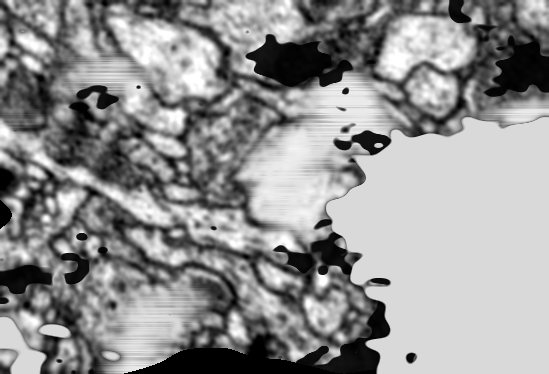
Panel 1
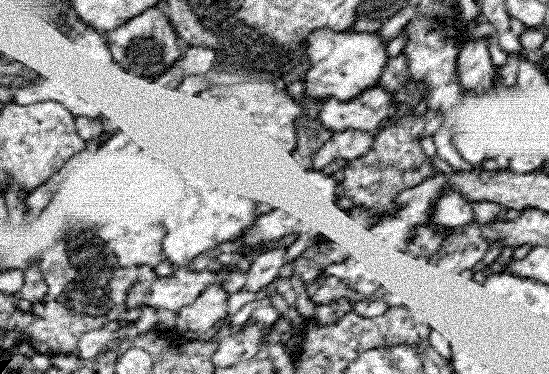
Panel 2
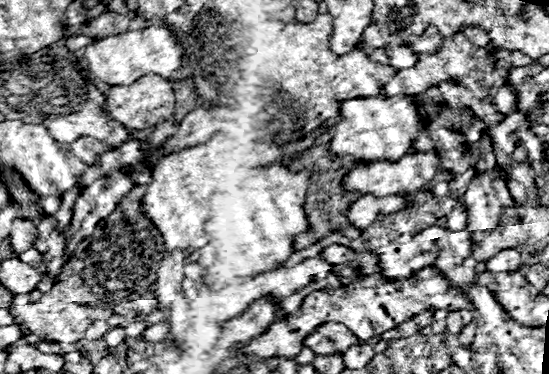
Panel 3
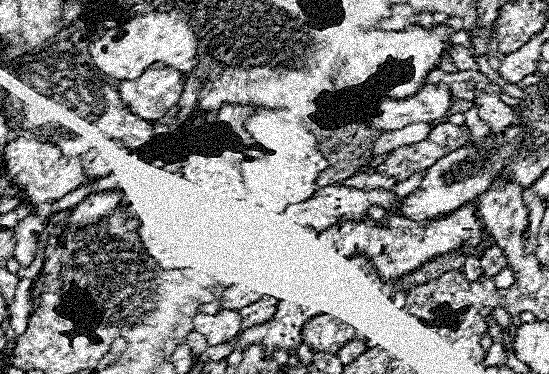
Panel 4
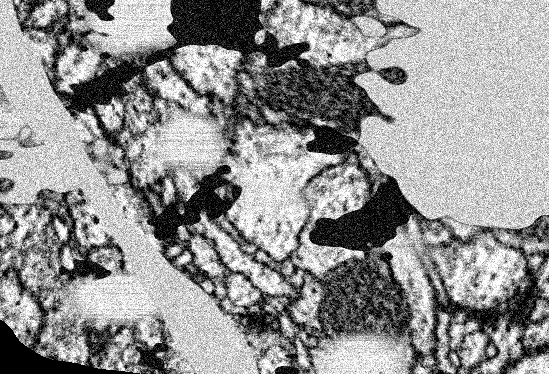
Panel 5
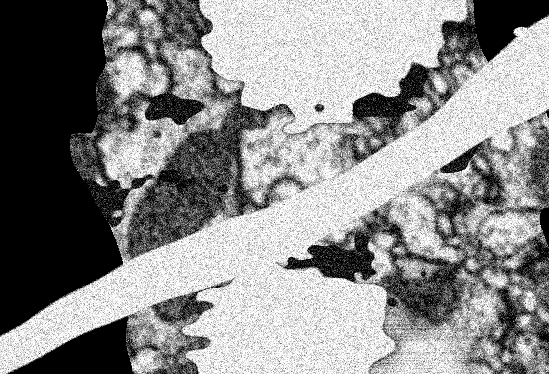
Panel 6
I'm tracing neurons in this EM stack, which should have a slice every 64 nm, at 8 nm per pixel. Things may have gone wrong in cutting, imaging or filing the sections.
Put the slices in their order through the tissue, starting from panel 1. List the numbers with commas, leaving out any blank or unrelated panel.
1, 4, 3, 5, 2, 6

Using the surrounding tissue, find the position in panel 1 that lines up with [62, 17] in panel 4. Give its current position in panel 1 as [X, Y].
[516, 3]

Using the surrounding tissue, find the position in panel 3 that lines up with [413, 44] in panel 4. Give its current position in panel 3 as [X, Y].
[419, 105]

